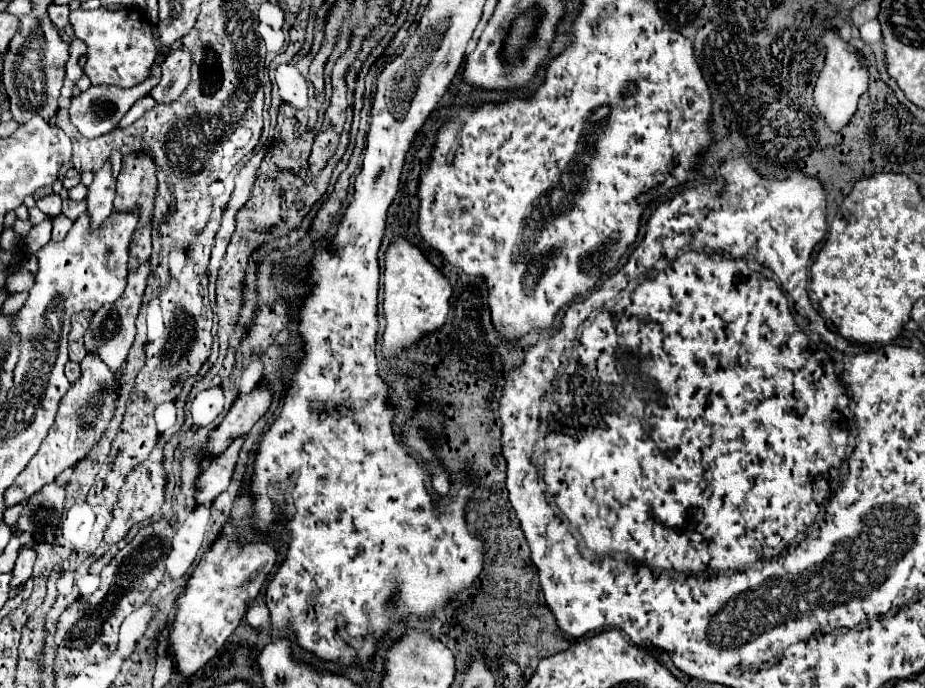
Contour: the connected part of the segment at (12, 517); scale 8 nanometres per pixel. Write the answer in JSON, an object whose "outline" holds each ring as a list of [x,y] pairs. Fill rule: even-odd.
{"outline":[[[20,503],[20,505],[14,505],[14,507],[8,507],[6,509],[6,513],[4,513],[4,523],[8,523],[12,529],[14,529],[14,533],[20,537],[20,529],[16,529],[16,525],[18,525],[18,519],[20,519],[20,515],[22,513],[26,513],[30,509],[30,505],[28,503]]]}

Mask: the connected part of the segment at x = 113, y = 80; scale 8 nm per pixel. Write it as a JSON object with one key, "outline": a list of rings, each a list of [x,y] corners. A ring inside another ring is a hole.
{"outline":[[[96,9],[96,11],[72,11],[70,23],[78,39],[88,45],[88,61],[86,61],[86,75],[90,77],[92,85],[118,85],[118,87],[132,87],[138,85],[148,77],[148,71],[156,59],[156,43],[152,35],[152,27],[146,15],[138,9]]]}

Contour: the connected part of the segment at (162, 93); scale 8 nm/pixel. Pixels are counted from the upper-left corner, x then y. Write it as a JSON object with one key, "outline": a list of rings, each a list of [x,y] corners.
{"outline":[[[174,49],[166,55],[166,61],[162,63],[162,79],[152,89],[152,97],[158,103],[172,103],[176,101],[182,91],[188,87],[190,81],[190,69],[192,69],[192,53],[188,49]]]}

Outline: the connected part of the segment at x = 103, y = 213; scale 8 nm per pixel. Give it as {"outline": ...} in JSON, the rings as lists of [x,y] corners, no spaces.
{"outline":[[[110,159],[104,163],[104,167],[94,175],[94,183],[88,191],[88,213],[92,221],[92,229],[100,227],[104,219],[114,211],[114,197],[116,197],[116,177],[112,175]]]}

